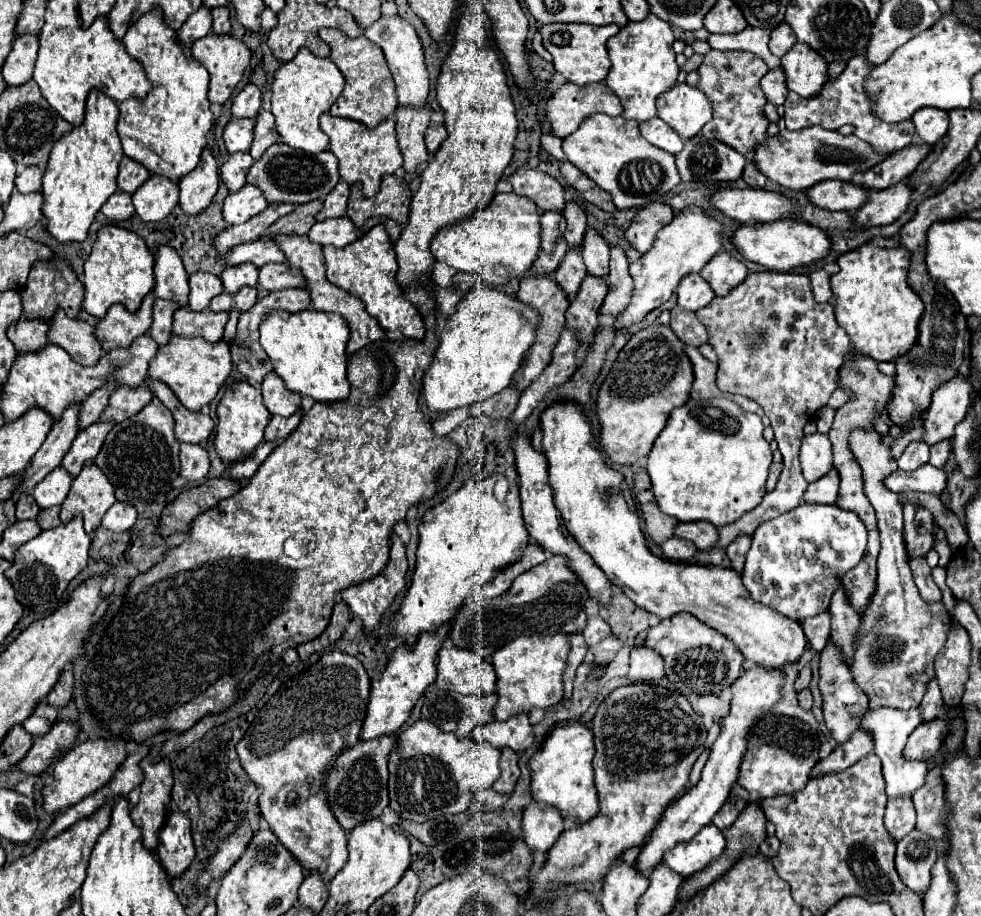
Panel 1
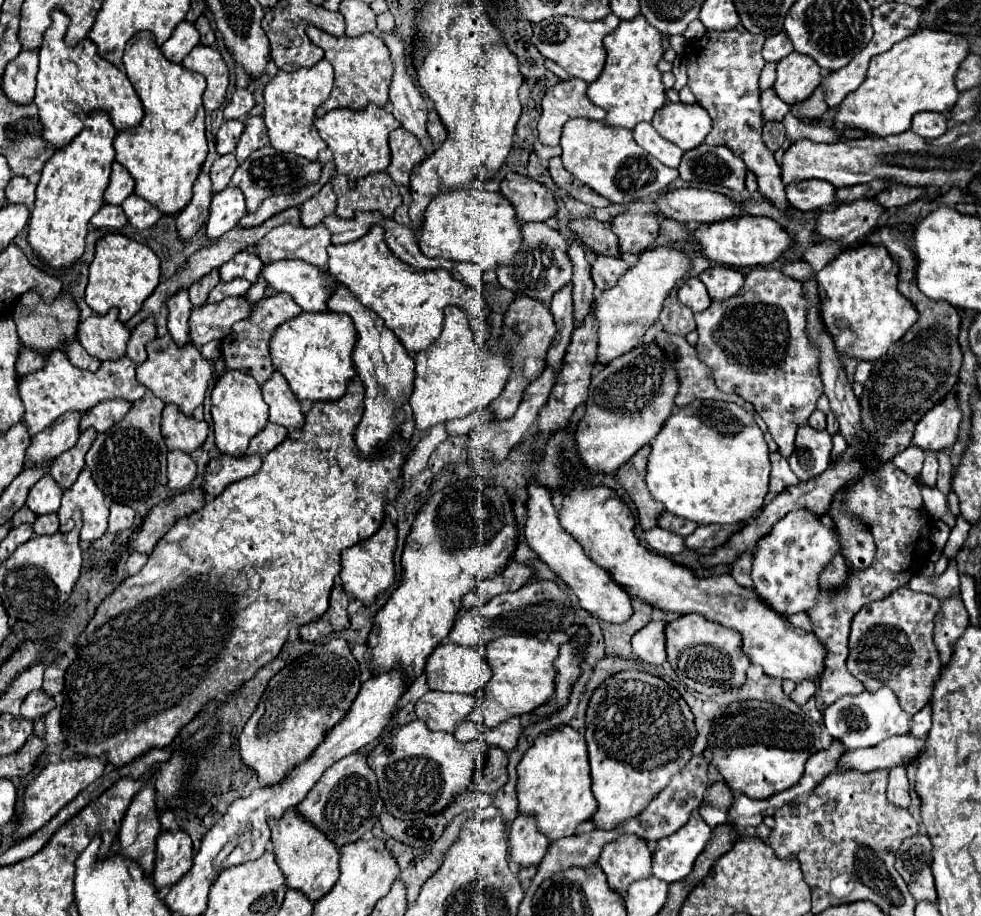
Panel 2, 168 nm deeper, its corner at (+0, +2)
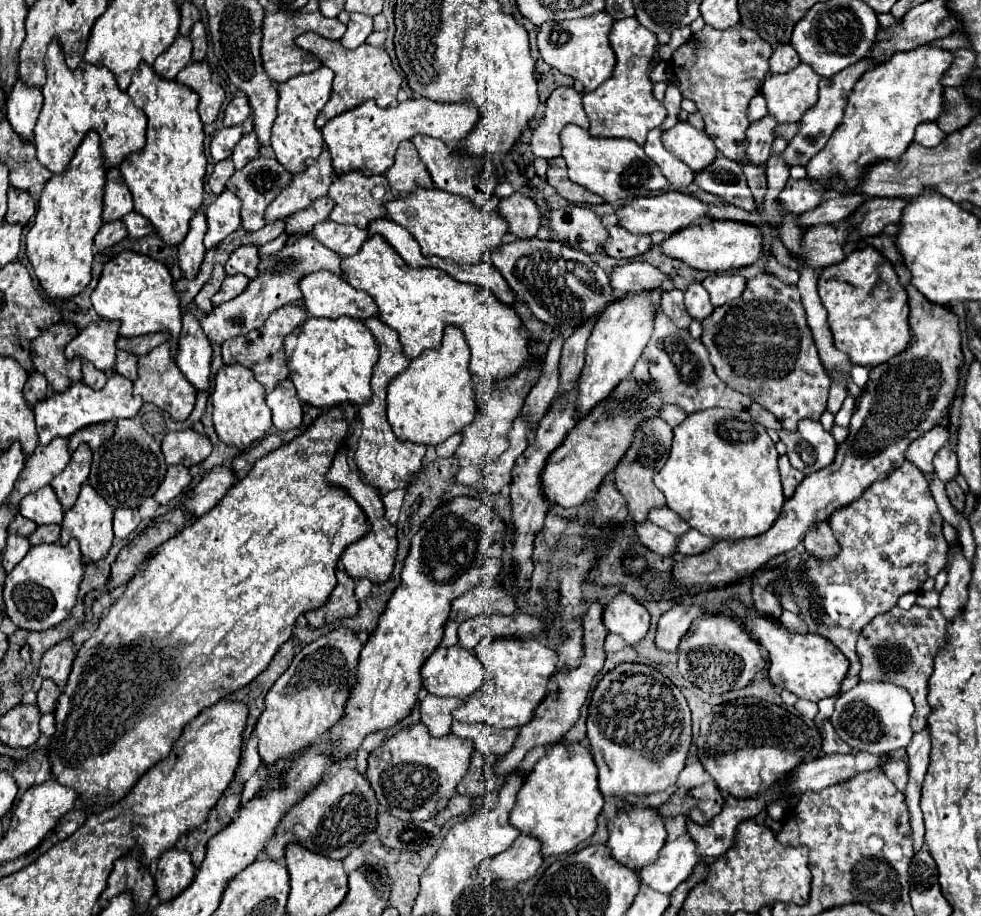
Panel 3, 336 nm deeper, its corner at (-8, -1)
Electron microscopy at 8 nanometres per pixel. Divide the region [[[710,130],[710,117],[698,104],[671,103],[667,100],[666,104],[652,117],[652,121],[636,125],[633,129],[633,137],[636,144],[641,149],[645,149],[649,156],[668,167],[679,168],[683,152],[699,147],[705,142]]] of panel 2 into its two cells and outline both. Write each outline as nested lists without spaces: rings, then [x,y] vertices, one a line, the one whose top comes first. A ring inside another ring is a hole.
[[[669,100],[649,123],[660,137],[683,152],[699,147],[711,130],[711,120],[705,109],[698,104],[671,103]]]
[[[643,122],[636,125],[633,129],[633,137],[636,144],[641,149],[645,149],[649,156],[668,167],[679,168],[683,151],[670,141],[665,141],[664,138],[660,137],[658,132],[652,128],[651,123]]]

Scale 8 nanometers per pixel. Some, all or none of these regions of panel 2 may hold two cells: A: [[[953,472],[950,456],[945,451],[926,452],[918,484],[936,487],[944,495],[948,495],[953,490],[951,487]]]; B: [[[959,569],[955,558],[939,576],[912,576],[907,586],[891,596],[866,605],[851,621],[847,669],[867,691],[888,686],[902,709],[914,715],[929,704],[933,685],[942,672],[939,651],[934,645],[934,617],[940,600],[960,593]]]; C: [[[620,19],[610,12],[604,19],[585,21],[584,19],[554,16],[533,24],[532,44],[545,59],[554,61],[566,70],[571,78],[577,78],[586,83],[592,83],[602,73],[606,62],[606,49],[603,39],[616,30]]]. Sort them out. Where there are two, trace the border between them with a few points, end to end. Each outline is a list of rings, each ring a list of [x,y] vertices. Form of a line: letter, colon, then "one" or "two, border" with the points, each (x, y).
A: two, border (936, 452), (938, 467), (935, 486)
B: two, border (907, 585), (914, 592), (929, 593), (939, 600)
C: one

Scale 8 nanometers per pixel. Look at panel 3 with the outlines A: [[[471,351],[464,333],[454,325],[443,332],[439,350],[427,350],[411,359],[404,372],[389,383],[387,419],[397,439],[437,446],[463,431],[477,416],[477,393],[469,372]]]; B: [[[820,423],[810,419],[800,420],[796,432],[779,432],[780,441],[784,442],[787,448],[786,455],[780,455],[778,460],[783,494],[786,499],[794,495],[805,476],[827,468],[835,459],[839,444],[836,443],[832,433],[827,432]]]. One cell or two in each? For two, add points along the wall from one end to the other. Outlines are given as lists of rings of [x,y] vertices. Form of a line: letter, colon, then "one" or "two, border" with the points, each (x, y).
A: one
B: two, border (786, 454), (789, 462), (805, 475)

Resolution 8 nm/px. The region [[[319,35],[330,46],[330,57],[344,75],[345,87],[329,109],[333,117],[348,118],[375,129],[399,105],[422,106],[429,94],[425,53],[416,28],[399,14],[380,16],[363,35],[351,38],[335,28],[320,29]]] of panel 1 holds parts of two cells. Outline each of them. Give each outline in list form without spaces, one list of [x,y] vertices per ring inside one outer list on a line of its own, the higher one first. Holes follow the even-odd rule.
[[[399,14],[380,16],[375,23],[364,31],[367,38],[383,51],[389,70],[396,82],[396,94],[399,105],[422,106],[427,104],[429,94],[428,71],[425,64],[425,53],[418,38],[416,28]]]
[[[335,28],[320,29],[319,35],[330,46],[330,57],[344,75],[345,87],[340,98],[329,109],[333,117],[348,118],[363,123],[369,129],[375,129],[395,114],[399,106],[396,94],[396,82],[389,70],[381,48],[363,35],[351,38],[345,31]]]

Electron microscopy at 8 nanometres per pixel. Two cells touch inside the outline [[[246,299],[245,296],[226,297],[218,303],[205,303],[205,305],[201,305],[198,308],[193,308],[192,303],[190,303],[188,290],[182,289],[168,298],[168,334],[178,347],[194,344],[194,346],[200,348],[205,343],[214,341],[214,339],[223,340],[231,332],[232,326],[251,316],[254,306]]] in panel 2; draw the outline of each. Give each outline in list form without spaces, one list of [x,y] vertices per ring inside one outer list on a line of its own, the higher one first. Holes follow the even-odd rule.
[[[182,289],[170,296],[167,306],[169,311],[167,328],[171,340],[178,347],[191,344],[189,320],[193,305],[190,303],[188,290]]]
[[[226,297],[218,303],[193,308],[189,320],[191,344],[200,348],[214,339],[225,339],[232,326],[251,316],[254,306],[246,299]]]

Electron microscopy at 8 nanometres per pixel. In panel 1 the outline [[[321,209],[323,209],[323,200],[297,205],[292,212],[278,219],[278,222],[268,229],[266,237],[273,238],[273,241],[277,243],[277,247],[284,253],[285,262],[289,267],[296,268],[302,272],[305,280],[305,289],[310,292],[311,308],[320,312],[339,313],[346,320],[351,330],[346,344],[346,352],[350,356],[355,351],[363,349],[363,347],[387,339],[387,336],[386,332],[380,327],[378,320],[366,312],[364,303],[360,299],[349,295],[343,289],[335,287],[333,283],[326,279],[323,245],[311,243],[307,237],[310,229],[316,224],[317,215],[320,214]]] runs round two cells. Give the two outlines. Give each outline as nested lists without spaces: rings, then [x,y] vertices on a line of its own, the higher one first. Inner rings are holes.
[[[323,200],[297,205],[292,212],[278,219],[278,222],[268,229],[266,237],[273,238],[273,235],[277,234],[307,235],[316,224],[321,209],[323,209]]]
[[[297,234],[273,235],[273,241],[277,243],[279,250],[284,253],[285,262],[288,266],[302,272],[305,280],[305,289],[310,292],[311,308],[320,312],[339,313],[348,323],[351,334],[346,344],[346,352],[349,356],[353,355],[355,351],[363,349],[363,347],[387,339],[386,332],[380,327],[378,320],[366,312],[364,303],[362,303],[360,299],[349,295],[346,291],[343,291],[343,289],[335,287],[333,283],[330,283],[328,279],[326,279],[323,245],[311,243],[307,235],[300,236]]]

